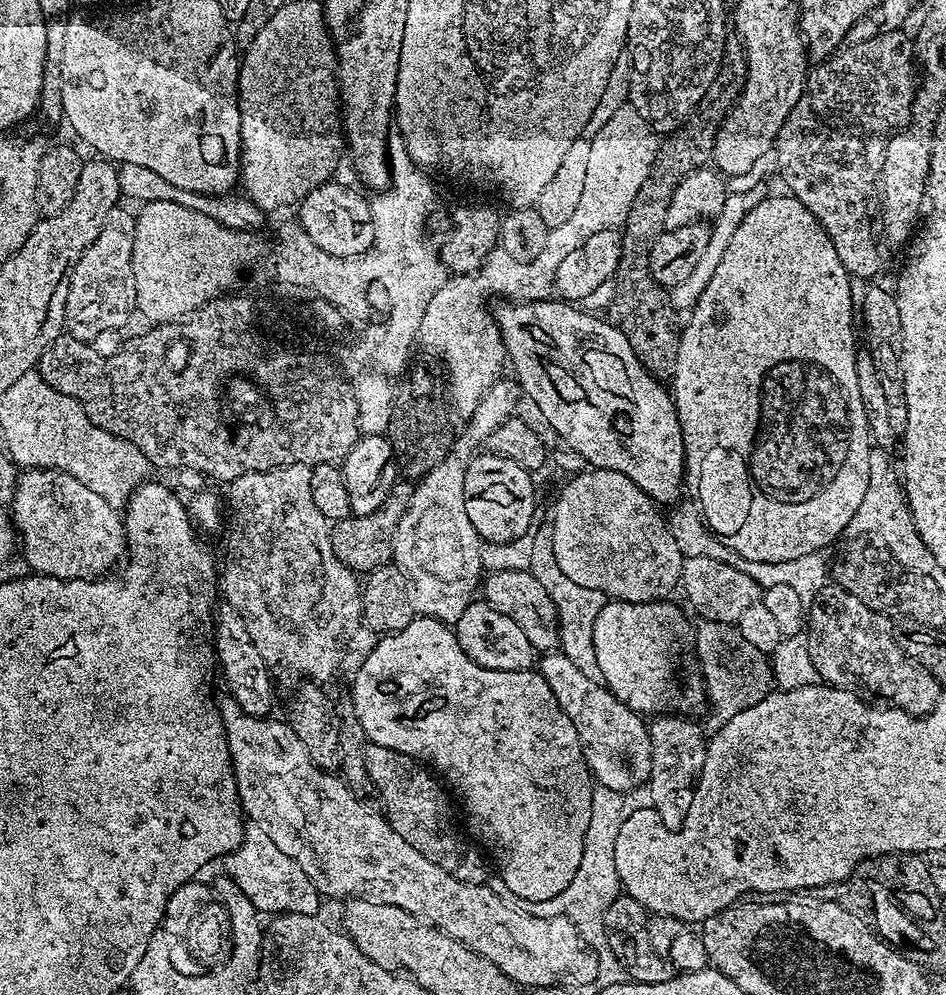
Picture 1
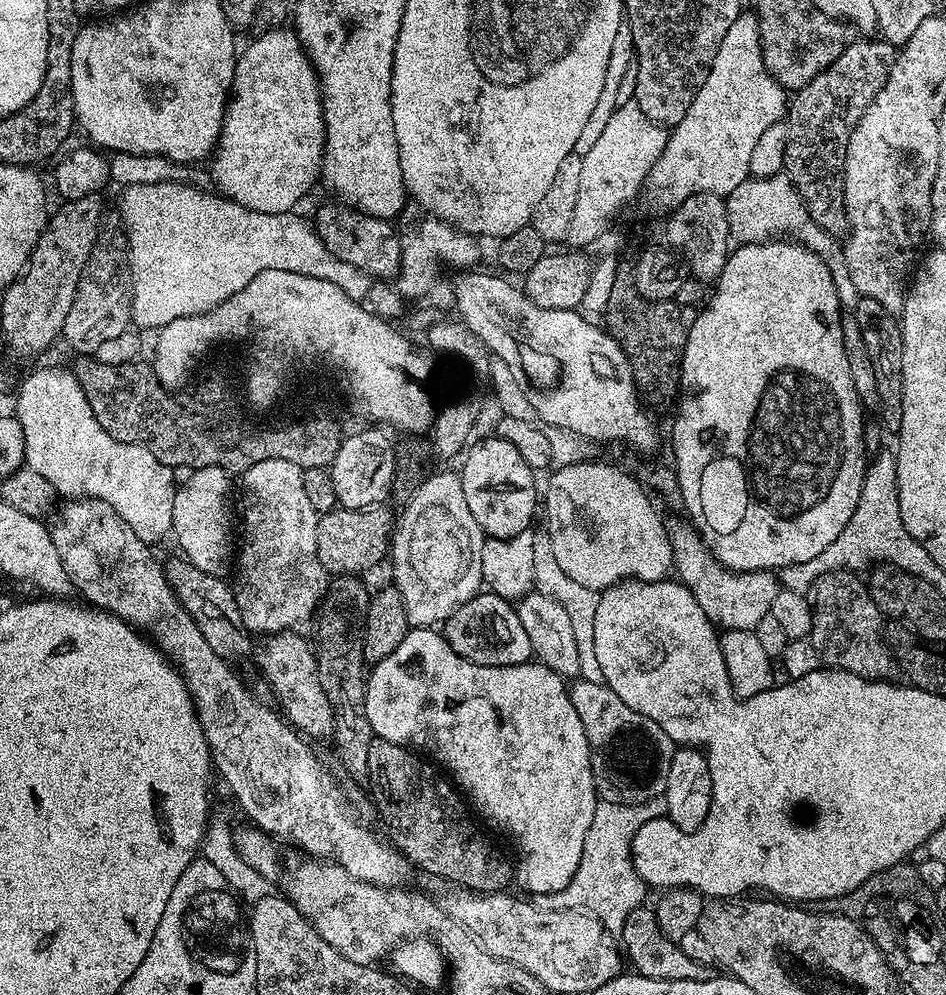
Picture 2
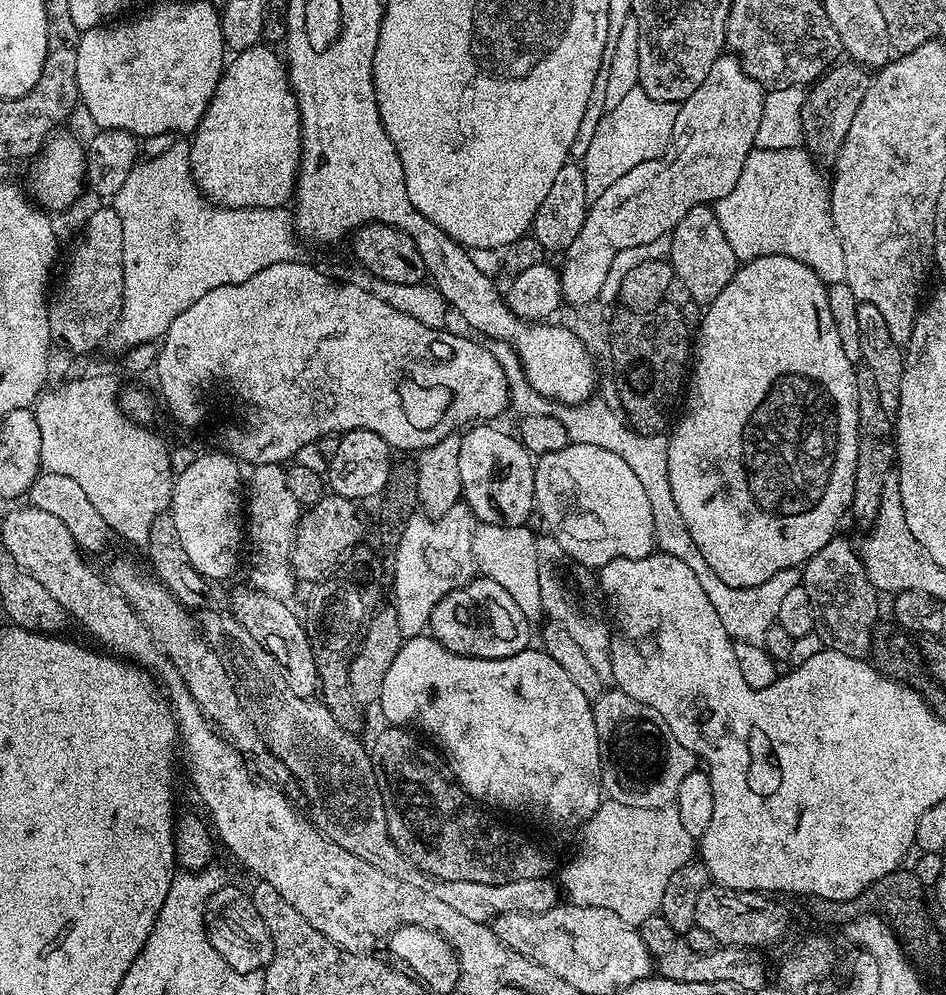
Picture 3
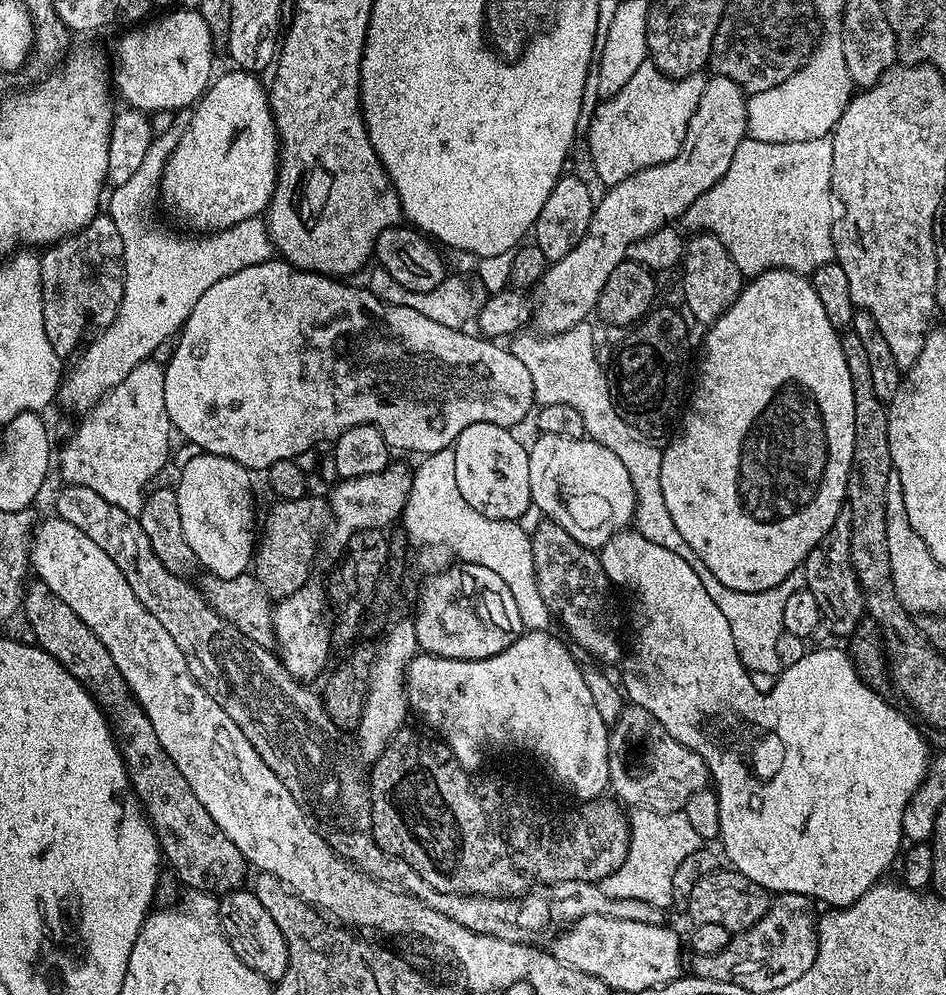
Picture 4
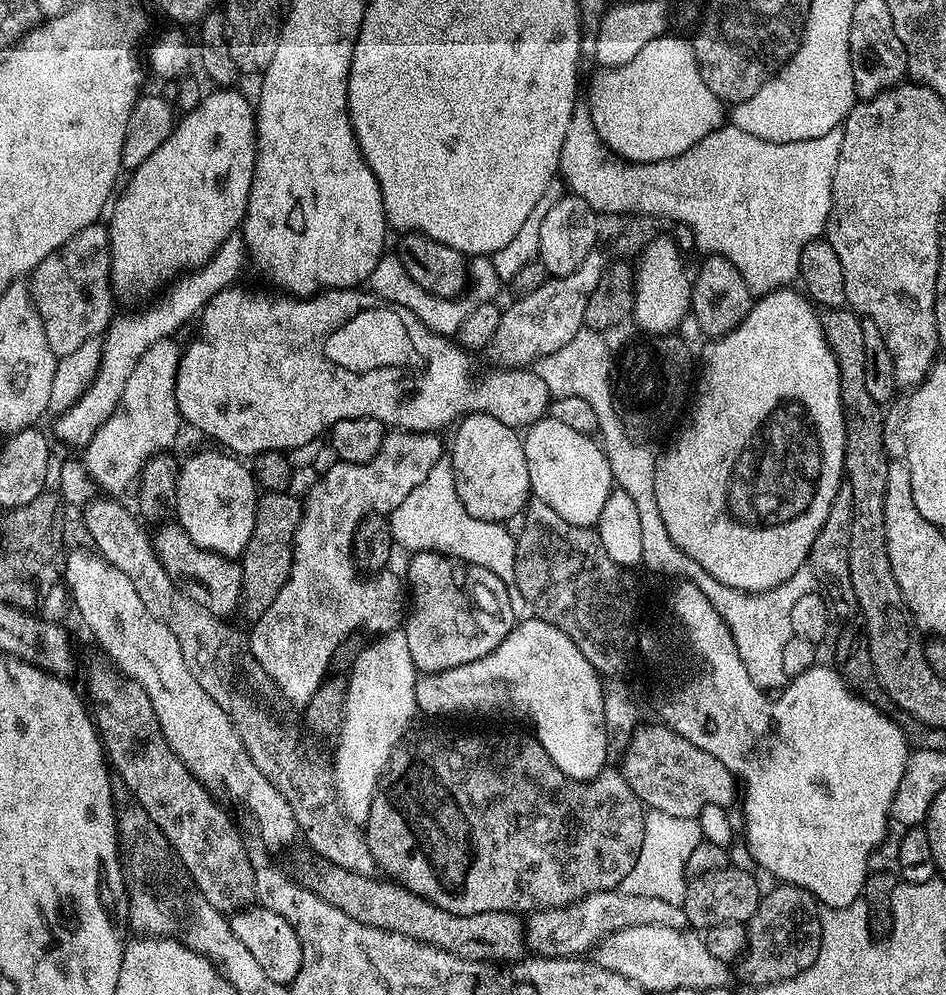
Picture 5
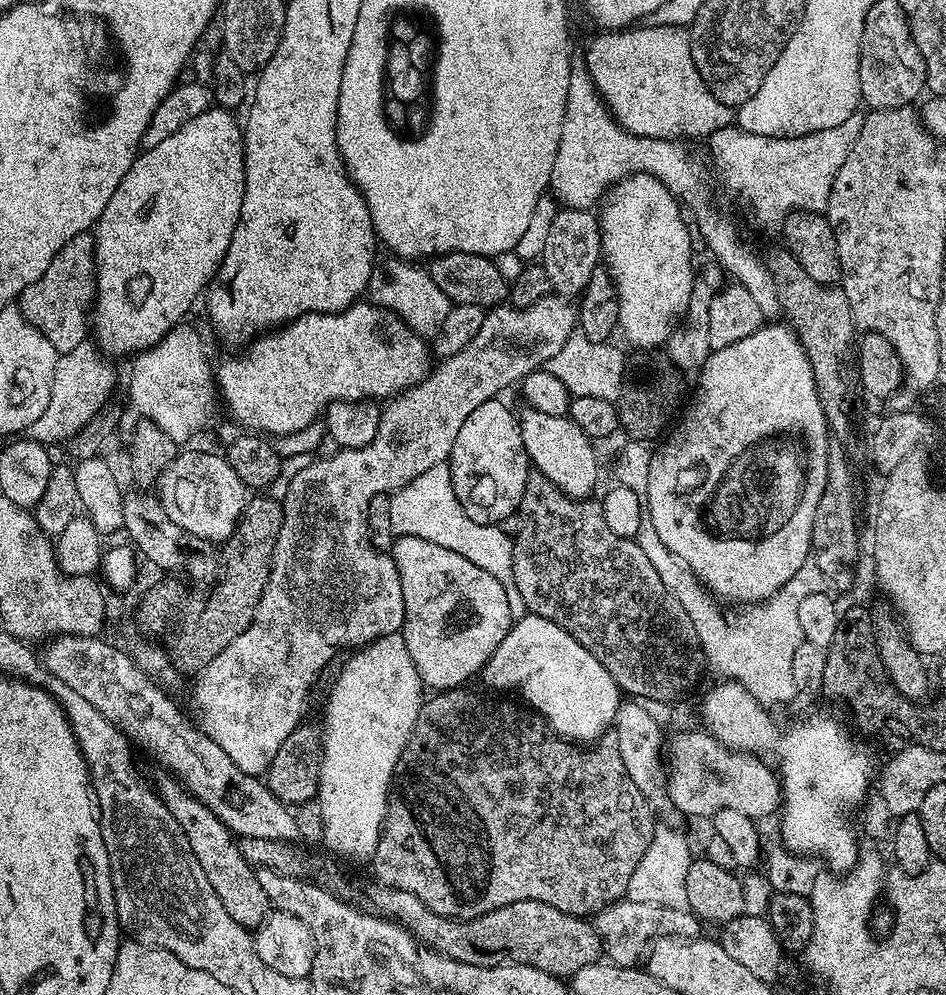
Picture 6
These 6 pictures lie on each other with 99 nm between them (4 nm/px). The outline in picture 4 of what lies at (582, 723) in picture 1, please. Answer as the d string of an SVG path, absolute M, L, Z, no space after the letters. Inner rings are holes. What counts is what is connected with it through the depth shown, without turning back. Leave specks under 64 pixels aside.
M625 706L608 733L608 783L617 801L632 808L655 812L679 812L698 790L709 787L708 763L694 750L682 746L646 710ZM625 800L625 801L624 801ZM628 803L628 804L627 804Z

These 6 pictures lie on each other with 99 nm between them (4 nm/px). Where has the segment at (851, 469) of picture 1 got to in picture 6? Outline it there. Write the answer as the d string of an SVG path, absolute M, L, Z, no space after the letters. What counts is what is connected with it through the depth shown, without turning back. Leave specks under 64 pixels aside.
M768 322L763 328L750 334L750 338L742 338L742 342L734 342L734 346L722 346L709 352L708 360L699 370L698 379L700 381L696 384L696 397L693 400L691 397L678 423L667 433L666 439L659 445L661 448L657 447L650 458L646 510L654 521L654 530L658 530L658 538L666 542L668 549L679 560L690 566L690 570L713 597L724 602L737 600L735 603L740 606L769 600L782 586L786 586L786 582L790 582L790 578L794 578L794 574L798 574L798 566L809 560L812 551L814 514L818 514L818 498L822 498L822 490L826 490L830 427L822 402L818 398L814 370L810 358L806 356L806 350L800 345L800 340L791 327L784 322Z

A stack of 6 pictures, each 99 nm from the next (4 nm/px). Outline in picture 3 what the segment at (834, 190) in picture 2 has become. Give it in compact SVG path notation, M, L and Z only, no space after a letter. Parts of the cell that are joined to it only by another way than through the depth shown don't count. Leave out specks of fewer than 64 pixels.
M837 62L807 89L802 106L803 143L817 161L835 161L850 130L850 122L854 122L854 114L858 114L862 98L866 98L869 83L869 69L863 68L861 64Z

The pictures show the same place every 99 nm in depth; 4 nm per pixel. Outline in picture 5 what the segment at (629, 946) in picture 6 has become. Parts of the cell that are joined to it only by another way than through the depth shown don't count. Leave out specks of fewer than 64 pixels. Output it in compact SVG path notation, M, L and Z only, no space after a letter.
M619 890L591 892L575 904L564 908L541 908L533 911L526 920L526 944L540 956L579 957L605 936L630 926L666 926L667 928L689 927L683 907L662 902L662 898L646 898L642 894L626 894Z

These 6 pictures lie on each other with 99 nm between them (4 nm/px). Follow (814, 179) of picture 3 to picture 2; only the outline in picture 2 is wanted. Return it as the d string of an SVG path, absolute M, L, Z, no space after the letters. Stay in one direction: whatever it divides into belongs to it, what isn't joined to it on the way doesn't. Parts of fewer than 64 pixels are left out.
M782 174L746 179L742 182L742 186L738 186L738 190L734 190L726 197L726 203L728 231L733 241L740 244L763 244L766 240L795 238L826 262L834 281L834 288L838 293L841 309L846 312L855 309L859 296L846 267L843 249L835 237L813 222L808 207L797 194L796 189L792 187L790 179Z

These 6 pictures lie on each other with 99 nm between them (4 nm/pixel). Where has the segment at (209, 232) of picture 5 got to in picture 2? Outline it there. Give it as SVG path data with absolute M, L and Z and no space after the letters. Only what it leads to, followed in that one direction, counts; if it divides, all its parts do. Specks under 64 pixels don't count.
M272 26L261 31L264 33L245 52L243 49L239 53L236 73L230 89L230 99L224 110L222 130L216 143L216 151L210 157L210 173L215 191L221 196L227 196L238 206L246 206L246 210L258 210L258 214L282 214L293 211L297 207L295 204L321 179L320 163L324 157L324 111L320 102L320 79L316 76L308 55L304 53L304 48L300 45L300 39L296 37L295 31L288 29L287 32L286 29L287 27L284 26Z

